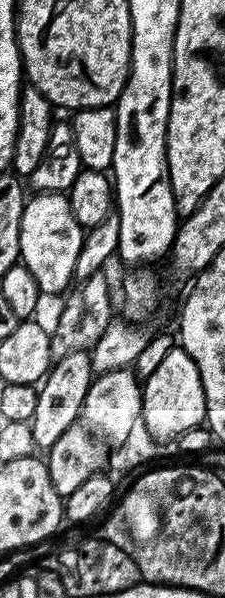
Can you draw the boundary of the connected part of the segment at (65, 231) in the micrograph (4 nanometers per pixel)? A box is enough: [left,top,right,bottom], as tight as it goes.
[19,192,85,295]

